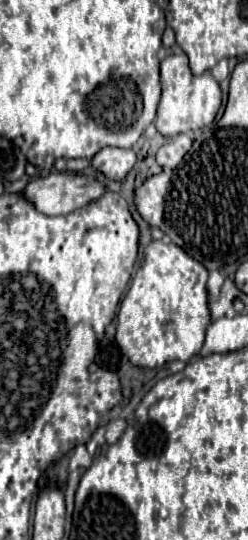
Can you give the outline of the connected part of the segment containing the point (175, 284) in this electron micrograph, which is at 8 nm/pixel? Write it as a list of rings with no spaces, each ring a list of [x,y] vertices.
[[[153,241],[121,301],[115,341],[123,355],[139,367],[161,367],[169,361],[189,361],[203,347],[203,333],[211,321],[207,307],[207,277],[203,263],[183,253],[179,245]]]

